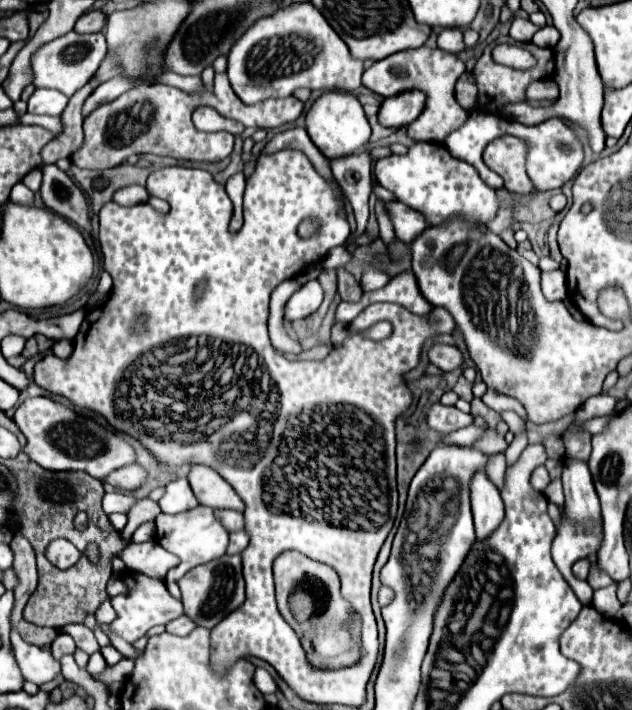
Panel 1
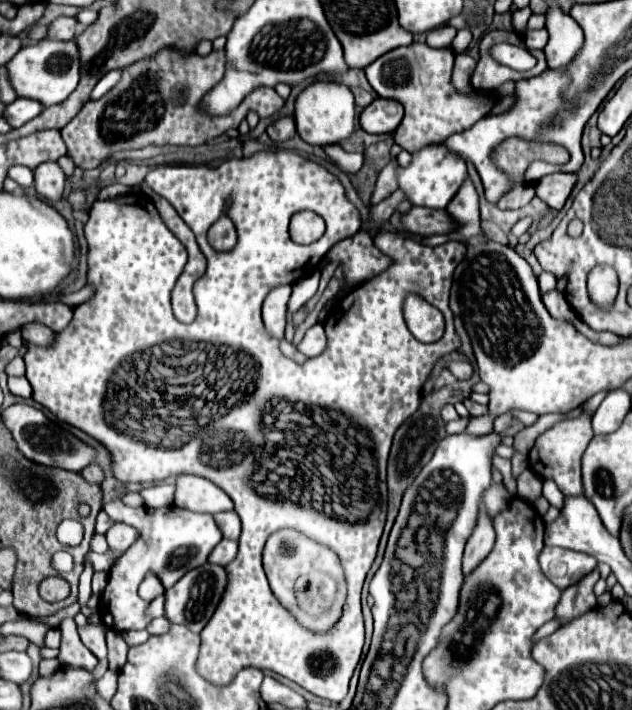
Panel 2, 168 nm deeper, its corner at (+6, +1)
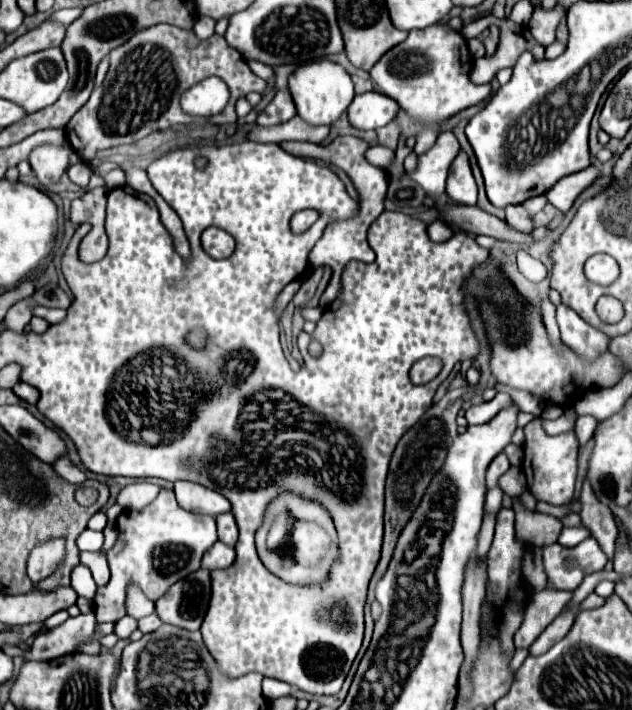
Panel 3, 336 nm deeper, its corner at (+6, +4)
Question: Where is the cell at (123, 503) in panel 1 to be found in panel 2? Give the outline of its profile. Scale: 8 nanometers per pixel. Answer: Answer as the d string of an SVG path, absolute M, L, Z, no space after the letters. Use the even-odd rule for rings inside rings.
M120 499L110 501L104 505L104 511L114 521L122 521L138 531L138 539L128 547L128 551L112 565L108 575L108 587L102 593L100 601L100 615L102 621L116 629L116 631L142 630L150 619L144 615L148 603L140 599L138 587L144 579L144 573L152 571L160 583L168 589L180 577L184 577L190 569L196 569L206 563L210 551L220 543L222 533L214 523L212 515L194 513L188 509L180 509L176 505L160 507L160 509L146 509L146 507L126 507Z

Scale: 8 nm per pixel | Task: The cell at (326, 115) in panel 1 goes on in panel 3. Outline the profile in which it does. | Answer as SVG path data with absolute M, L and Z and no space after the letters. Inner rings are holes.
M322 60L322 62L312 62L306 66L300 66L292 76L290 76L290 94L296 104L298 116L310 124L310 126L332 126L350 106L354 98L354 84L350 80L350 74L334 62Z

